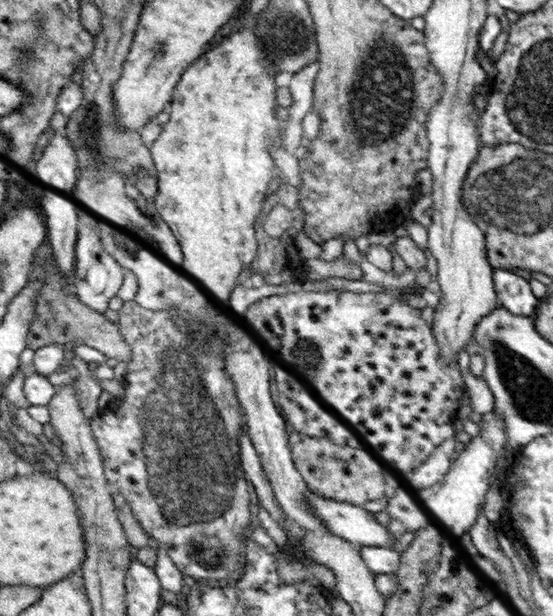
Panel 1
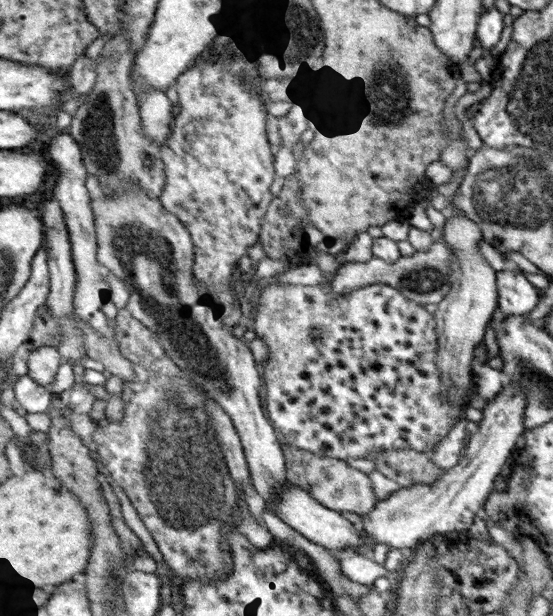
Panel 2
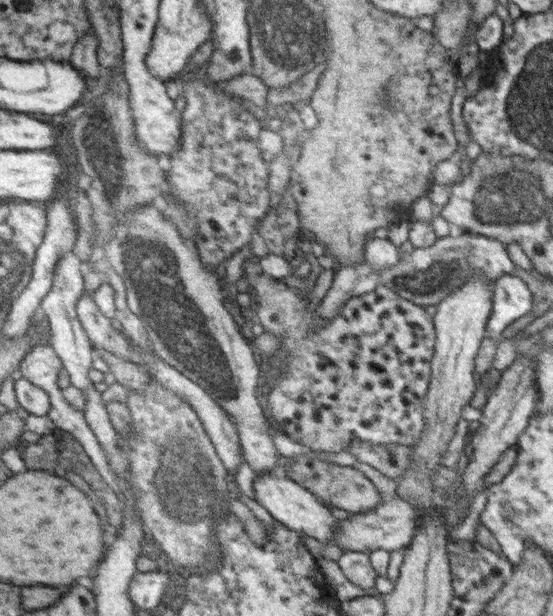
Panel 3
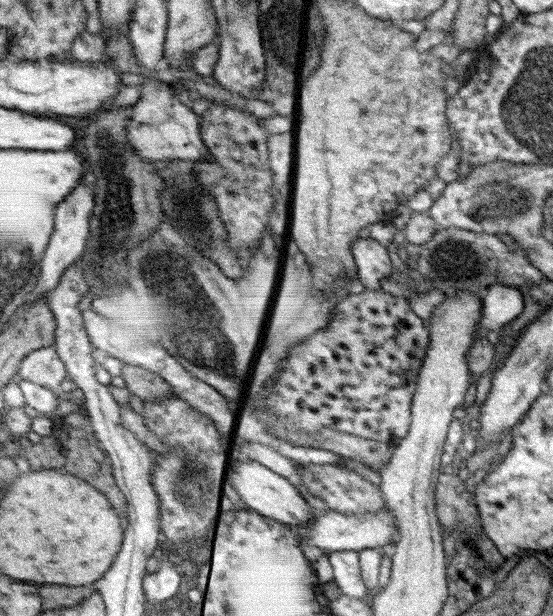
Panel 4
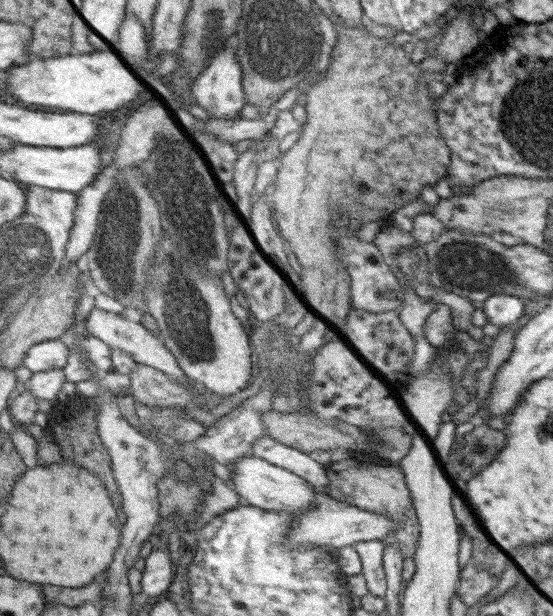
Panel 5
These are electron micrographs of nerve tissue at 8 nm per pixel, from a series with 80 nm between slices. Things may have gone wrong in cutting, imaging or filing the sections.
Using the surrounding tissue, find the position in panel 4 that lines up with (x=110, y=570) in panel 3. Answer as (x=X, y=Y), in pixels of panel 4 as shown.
(x=120, y=571)

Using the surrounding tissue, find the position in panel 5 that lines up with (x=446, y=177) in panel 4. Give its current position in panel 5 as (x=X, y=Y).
(x=446, y=185)

